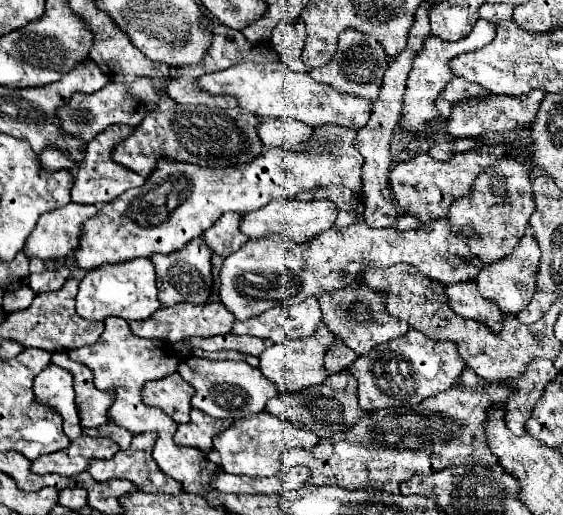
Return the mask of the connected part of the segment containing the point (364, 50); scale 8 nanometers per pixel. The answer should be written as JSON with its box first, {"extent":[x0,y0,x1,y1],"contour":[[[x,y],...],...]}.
{"extent":[306,28,388,102],"contour":[[[348,28],[340,34],[340,44],[338,44],[338,50],[336,50],[334,58],[326,66],[310,68],[306,72],[314,80],[320,80],[322,84],[330,84],[336,90],[346,90],[350,94],[358,94],[358,96],[368,98],[368,100],[374,102],[378,98],[386,66],[388,66],[388,56],[384,54],[382,44],[378,44],[374,38],[362,34],[354,28]]]}

